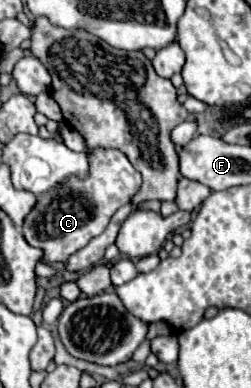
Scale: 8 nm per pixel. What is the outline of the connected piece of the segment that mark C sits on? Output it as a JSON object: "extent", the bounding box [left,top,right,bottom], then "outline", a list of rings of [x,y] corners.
{"extent":[24,147,142,263],"outline":[[[96,147],[88,149],[86,155],[90,163],[88,175],[84,179],[72,175],[50,191],[42,193],[34,209],[24,219],[24,239],[28,241],[28,245],[42,249],[44,263],[66,261],[72,253],[82,249],[92,237],[100,235],[106,229],[112,213],[130,203],[136,189],[140,189],[142,177],[120,149]]]}

